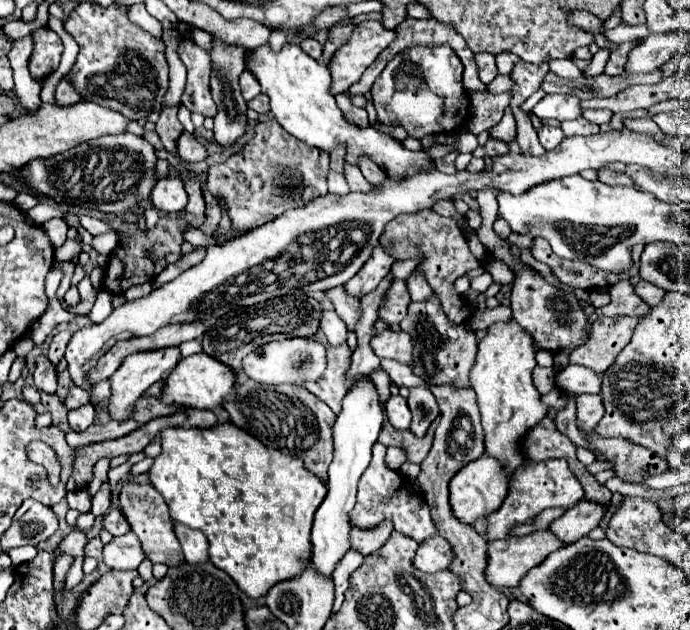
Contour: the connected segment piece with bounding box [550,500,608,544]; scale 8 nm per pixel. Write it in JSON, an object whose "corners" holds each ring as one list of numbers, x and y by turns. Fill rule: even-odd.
{"corners":[[580,500,576,506,568,508,560,518,556,518,550,524,550,530,564,544,570,544,570,542,584,538,590,530,594,530,600,524,600,520,604,518,606,512,608,512,608,508,604,504]]}

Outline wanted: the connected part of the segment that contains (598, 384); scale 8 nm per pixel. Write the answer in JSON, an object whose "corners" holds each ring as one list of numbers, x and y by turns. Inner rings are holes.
{"corners":[[566,366,556,374,556,388,572,394,598,394,602,388,602,374,586,366]]}

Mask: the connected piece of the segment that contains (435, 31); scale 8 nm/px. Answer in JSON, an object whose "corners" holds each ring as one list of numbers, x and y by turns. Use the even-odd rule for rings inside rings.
{"corners":[[406,18,402,24,398,24,396,26,396,40,394,40,394,44,390,44,378,58,376,58,376,62,364,72,364,76,356,82,356,84,352,84,350,86,350,94,368,94,370,92,370,86,372,86,372,82,376,80,376,76,384,70,384,66,388,64,388,60,394,56,394,54,398,54,398,52,402,52,408,44,422,44,422,46,438,46,438,44,448,44,456,54,458,54,458,58,462,60,462,64,464,64,464,88,468,90,468,92,486,92,486,84,482,84,480,82,480,78,478,78,478,68,476,68,476,62,474,62,474,54,470,52,470,48,466,46,466,42,464,42,464,38,458,34,458,32,454,32,454,28,450,26,450,24,444,24,444,22,438,22,438,20,434,20,434,18,424,18,424,20,416,20,416,18]]}

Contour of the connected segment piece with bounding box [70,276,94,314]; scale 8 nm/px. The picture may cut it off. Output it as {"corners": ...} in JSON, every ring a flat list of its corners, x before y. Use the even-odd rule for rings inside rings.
{"corners":[[88,276,78,284,78,290,80,290,82,302,80,302,80,306,74,306,70,312,72,314,88,314,90,308,92,308,92,304,94,304,94,286,92,286,92,282,90,282]]}

